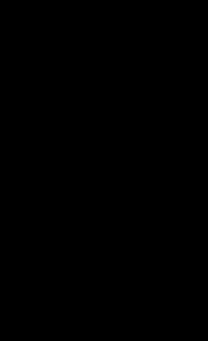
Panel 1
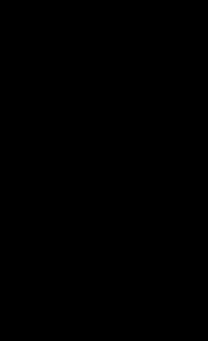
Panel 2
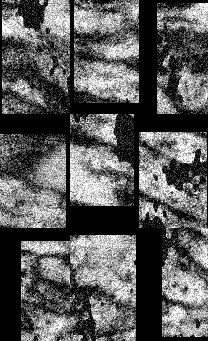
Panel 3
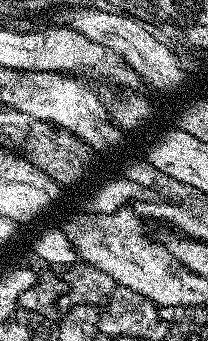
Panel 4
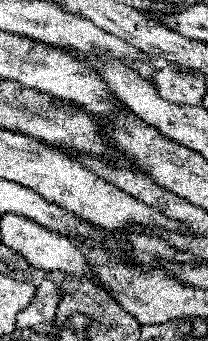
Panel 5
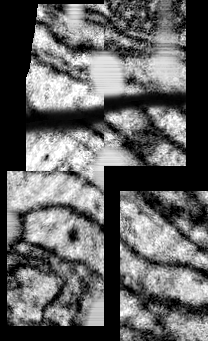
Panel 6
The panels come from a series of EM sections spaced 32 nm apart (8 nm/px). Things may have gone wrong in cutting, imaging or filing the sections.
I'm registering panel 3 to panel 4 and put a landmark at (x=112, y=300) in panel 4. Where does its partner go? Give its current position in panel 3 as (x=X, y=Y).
(x=117, y=323)

